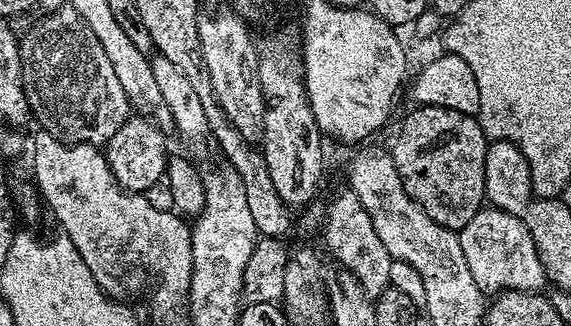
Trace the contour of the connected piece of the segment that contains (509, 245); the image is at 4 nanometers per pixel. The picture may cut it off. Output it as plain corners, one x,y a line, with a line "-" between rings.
484,207
472,215
472,220
464,228
457,230
457,235
460,251
464,251
464,259
472,271
472,279
476,279
476,287
480,287
483,294
497,295
507,289
533,293
547,284
532,235
514,215
493,207

